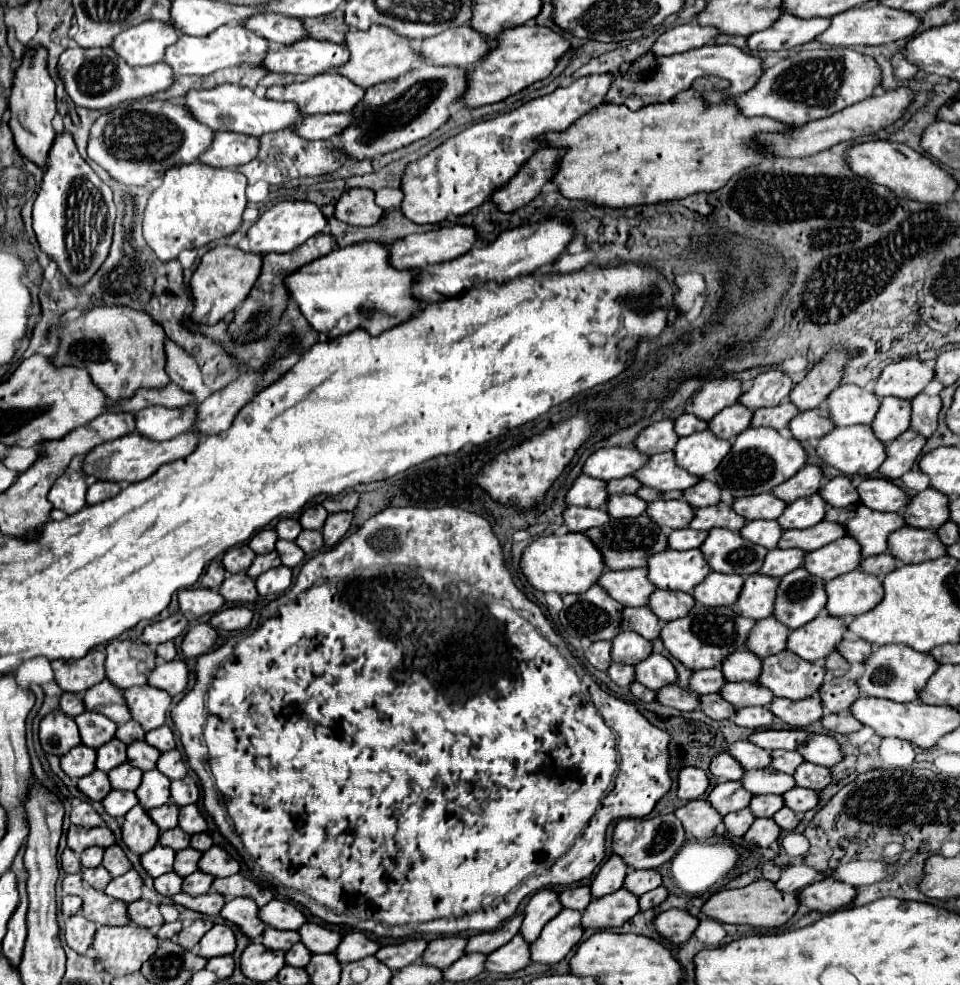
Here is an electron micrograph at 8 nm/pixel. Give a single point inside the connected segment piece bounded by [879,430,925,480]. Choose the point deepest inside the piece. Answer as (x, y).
(901, 453)

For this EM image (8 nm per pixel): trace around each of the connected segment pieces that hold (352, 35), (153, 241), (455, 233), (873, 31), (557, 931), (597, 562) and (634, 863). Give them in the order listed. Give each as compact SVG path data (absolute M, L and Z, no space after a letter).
M377 24L371 26L367 32L349 30L345 36L345 46L351 52L351 58L345 66L337 68L337 72L347 76L351 82L355 82L361 88L369 88L369 86L375 86L379 82L397 80L399 76L407 74L413 68L413 62L423 60L413 50L409 38L401 38L399 34L393 34L393 30L389 30L385 26L377 26Z
M203 162L177 166L163 176L161 186L147 200L143 238L161 262L175 260L183 250L195 250L211 240L233 234L247 206L247 178L235 170L211 168Z
M443 226L431 232L423 232L423 234L409 234L407 238L397 240L395 244L391 244L391 264L395 268L425 268L429 264L439 264L439 262L447 262L453 260L457 256L463 256L475 242L477 242L477 232L473 230L473 226Z
M869 4L869 6L861 6L833 16L831 26L817 40L831 46L881 46L887 42L911 38L917 32L919 24L921 24L921 18L913 12L895 10L883 4Z
M561 910L553 920L549 920L549 924L541 930L541 936L529 946L531 962L561 962L569 954L569 950L581 940L581 936L581 912Z
M569 532L563 536L541 536L533 540L521 556L519 562L527 582L535 586L539 592L557 592L557 594L583 594L597 582L601 572L605 570L601 552L593 546L593 542L581 532Z
M673 814L653 816L653 818L635 818L635 820L619 820L613 828L611 850L617 854L629 868L633 870L649 870L669 862L677 850L685 844L685 830L681 822Z

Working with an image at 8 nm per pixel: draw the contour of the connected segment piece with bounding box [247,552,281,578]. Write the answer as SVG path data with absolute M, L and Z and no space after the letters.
M277 552L261 554L261 556L255 556L255 560L253 560L253 564L249 566L247 574L249 574L251 578L257 578L259 574L263 574L263 572L267 572L267 570L271 570L271 568L277 568L277 566L281 566L281 560L279 560Z

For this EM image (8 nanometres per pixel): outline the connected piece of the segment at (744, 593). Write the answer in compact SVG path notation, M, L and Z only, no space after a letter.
M753 574L753 578L745 580L743 590L741 590L737 602L731 606L731 610L735 614L741 614L741 616L753 618L753 620L771 616L777 584L779 584L779 578Z

